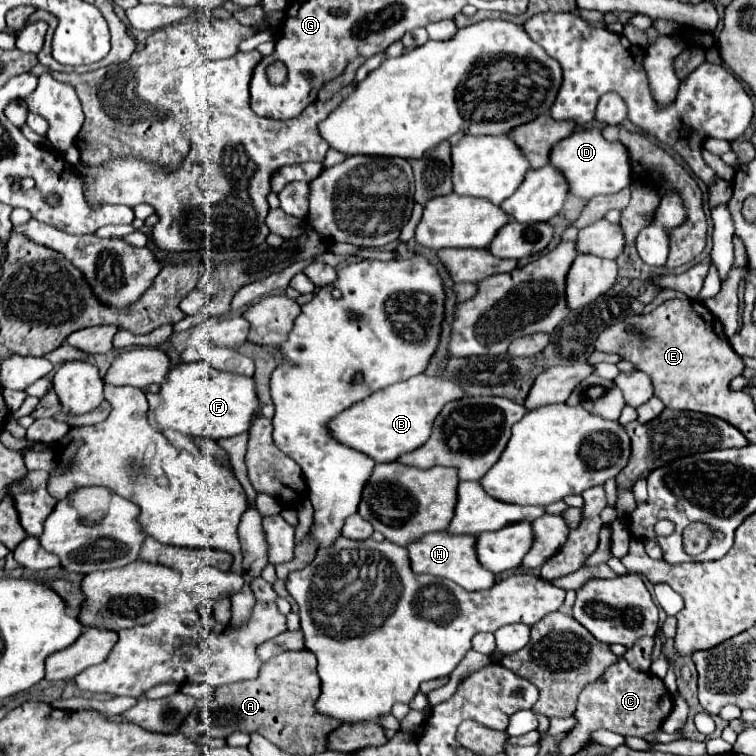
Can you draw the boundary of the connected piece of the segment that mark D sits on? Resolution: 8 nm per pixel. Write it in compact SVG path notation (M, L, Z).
M598 127L578 129L570 137L558 141L550 151L550 165L564 175L568 183L568 195L574 195L584 201L596 195L618 193L630 185L628 153L622 151L622 145L606 141Z

